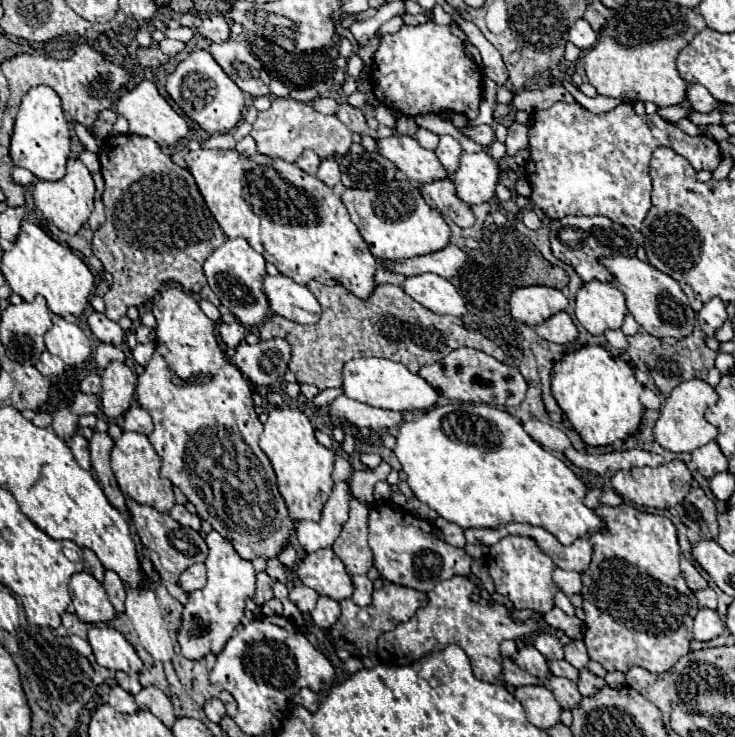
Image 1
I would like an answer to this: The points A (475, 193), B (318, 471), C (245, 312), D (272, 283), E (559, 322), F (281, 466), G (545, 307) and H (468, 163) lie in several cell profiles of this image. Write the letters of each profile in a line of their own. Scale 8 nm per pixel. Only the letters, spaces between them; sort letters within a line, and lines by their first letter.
A H
B F
C
D
E
G

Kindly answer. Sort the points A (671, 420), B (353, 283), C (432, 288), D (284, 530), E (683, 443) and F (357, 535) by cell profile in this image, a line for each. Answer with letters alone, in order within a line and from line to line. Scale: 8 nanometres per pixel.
A E
B
C
D
F

